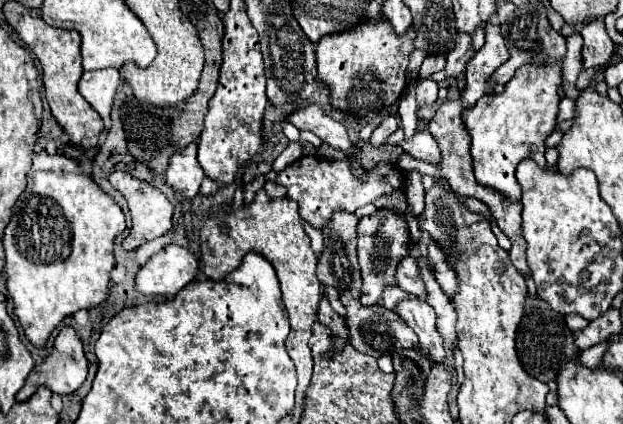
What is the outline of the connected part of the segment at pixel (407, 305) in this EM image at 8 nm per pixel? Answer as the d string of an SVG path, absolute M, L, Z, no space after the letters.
M413 297L413 299L401 299L395 307L395 313L401 319L405 319L409 327L417 333L419 343L431 353L433 361L443 363L445 349L443 349L443 339L435 327L435 309L421 297Z

